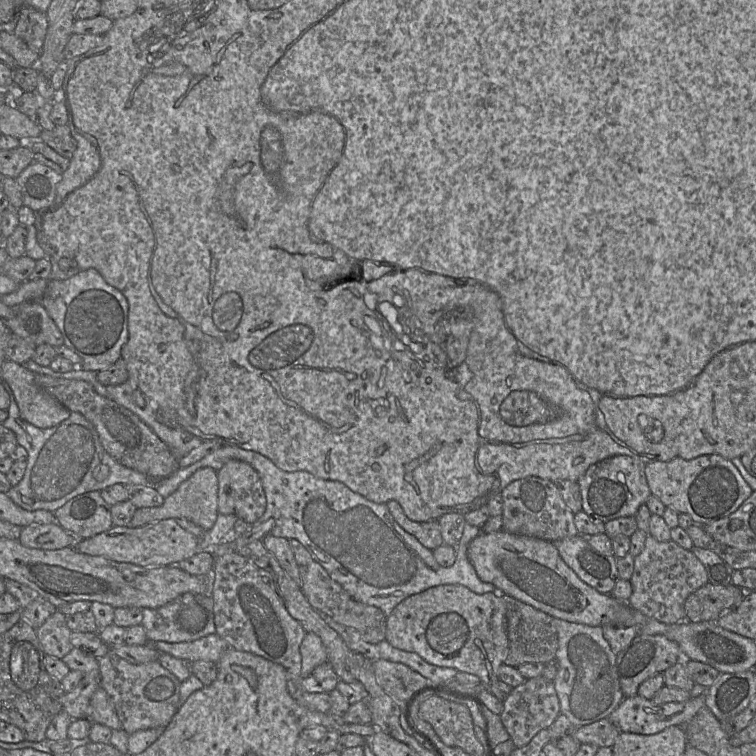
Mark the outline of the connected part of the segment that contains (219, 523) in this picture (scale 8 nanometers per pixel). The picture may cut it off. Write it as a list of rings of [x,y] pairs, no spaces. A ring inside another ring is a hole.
[[[218,513],[215,524],[209,530],[203,530],[186,518],[174,519],[181,527],[197,537],[199,550],[212,549],[228,538],[236,538],[233,537],[233,529],[238,517],[233,514]]]

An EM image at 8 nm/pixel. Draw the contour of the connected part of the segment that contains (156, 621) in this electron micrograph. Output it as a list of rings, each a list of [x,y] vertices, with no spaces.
[[[184,593],[157,608],[144,608],[141,625],[144,627],[149,643],[164,641],[169,643],[190,642],[216,633],[213,613],[214,603],[210,594]]]

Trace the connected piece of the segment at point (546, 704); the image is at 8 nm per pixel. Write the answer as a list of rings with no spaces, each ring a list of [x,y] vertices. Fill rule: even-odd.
[[[543,677],[526,679],[514,687],[503,704],[501,721],[516,748],[527,745],[542,729],[548,729],[561,713],[554,681]]]

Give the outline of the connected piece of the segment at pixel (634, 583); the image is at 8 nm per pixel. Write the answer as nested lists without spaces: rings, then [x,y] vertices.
[[[647,534],[643,551],[634,558],[634,569],[629,582],[632,594],[628,604],[647,617],[664,624],[686,621],[686,599],[709,583],[704,565],[691,551],[672,540],[660,542],[650,534]]]

